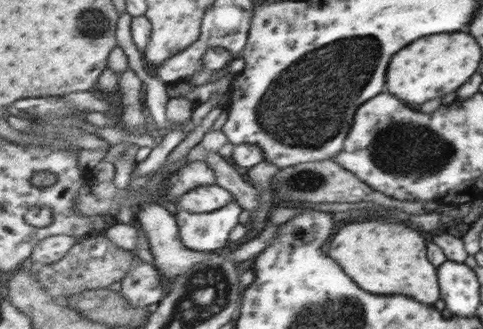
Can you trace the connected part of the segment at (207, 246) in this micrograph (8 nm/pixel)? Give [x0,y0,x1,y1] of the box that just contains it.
[178,199,243,253]

